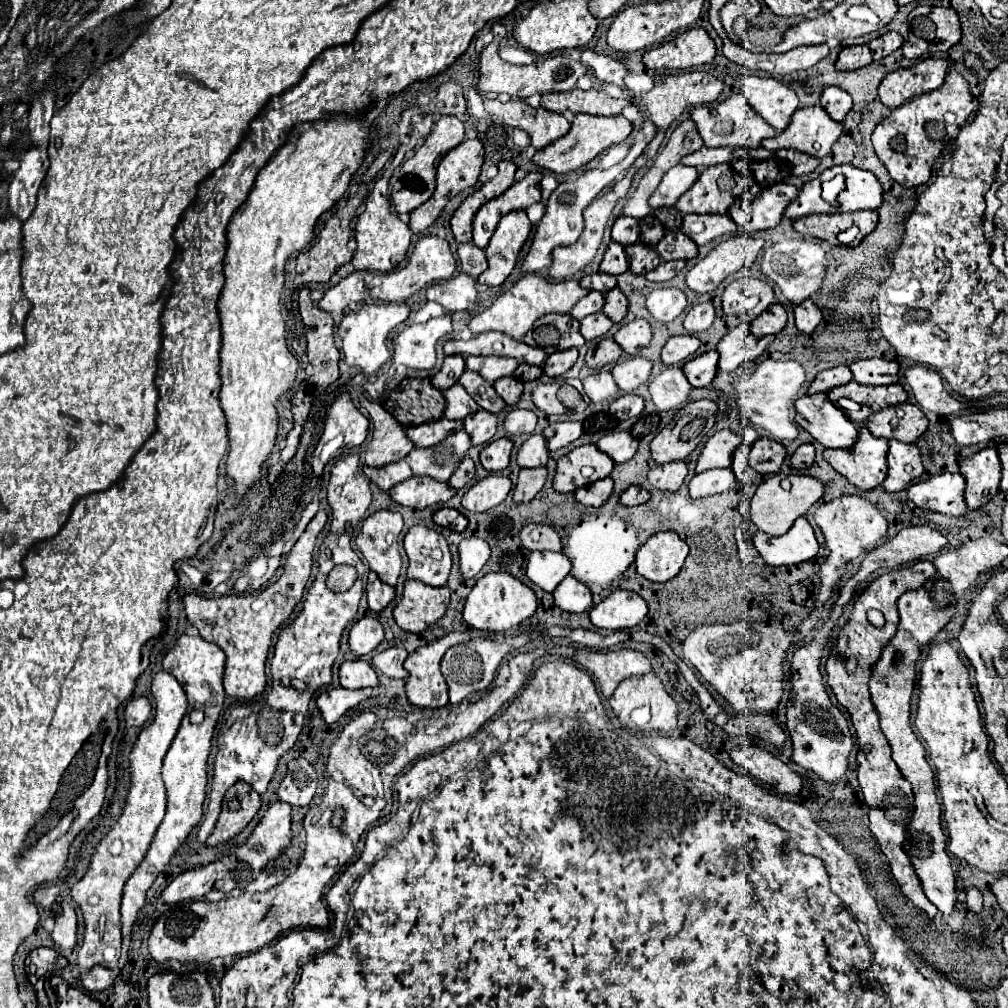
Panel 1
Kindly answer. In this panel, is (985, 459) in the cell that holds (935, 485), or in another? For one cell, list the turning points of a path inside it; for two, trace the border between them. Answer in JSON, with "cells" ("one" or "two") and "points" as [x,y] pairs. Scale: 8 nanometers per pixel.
{"cells":"two","points":[[959,473],[962,474],[962,476],[964,476],[965,478],[964,496],[966,504],[968,505],[969,509]]}

